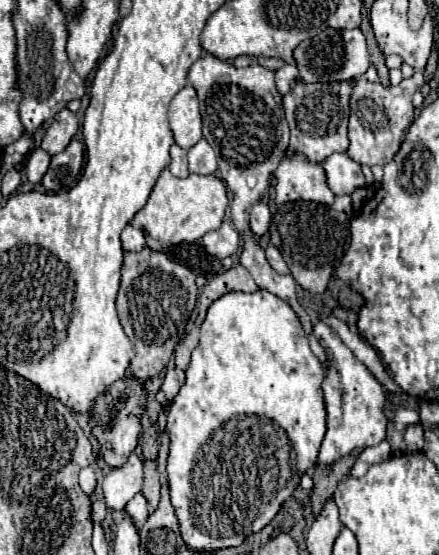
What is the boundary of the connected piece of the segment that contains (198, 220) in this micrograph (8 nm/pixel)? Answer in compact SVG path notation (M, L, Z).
M164 169L150 193L148 203L134 215L130 225L144 231L146 247L160 251L170 245L194 243L202 239L208 231L220 227L226 207L226 187L218 177L190 173L186 179L176 179L168 169Z

